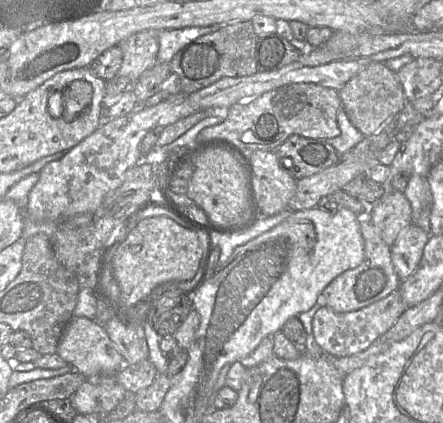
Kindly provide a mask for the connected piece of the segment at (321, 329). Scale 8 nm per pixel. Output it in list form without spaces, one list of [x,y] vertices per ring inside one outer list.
[[[398,290],[385,298],[350,312],[336,312],[324,305],[313,317],[313,336],[318,345],[328,354],[345,357],[366,350],[378,337],[391,328],[406,310]]]

